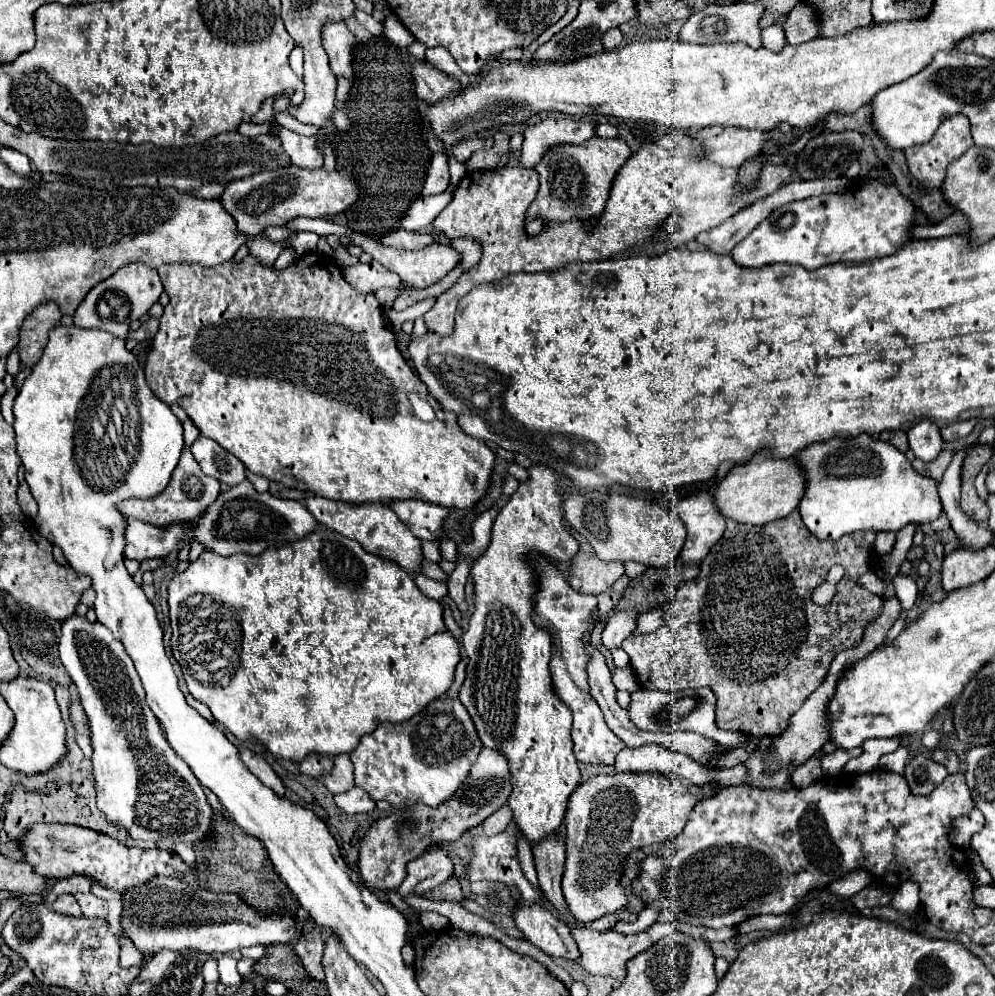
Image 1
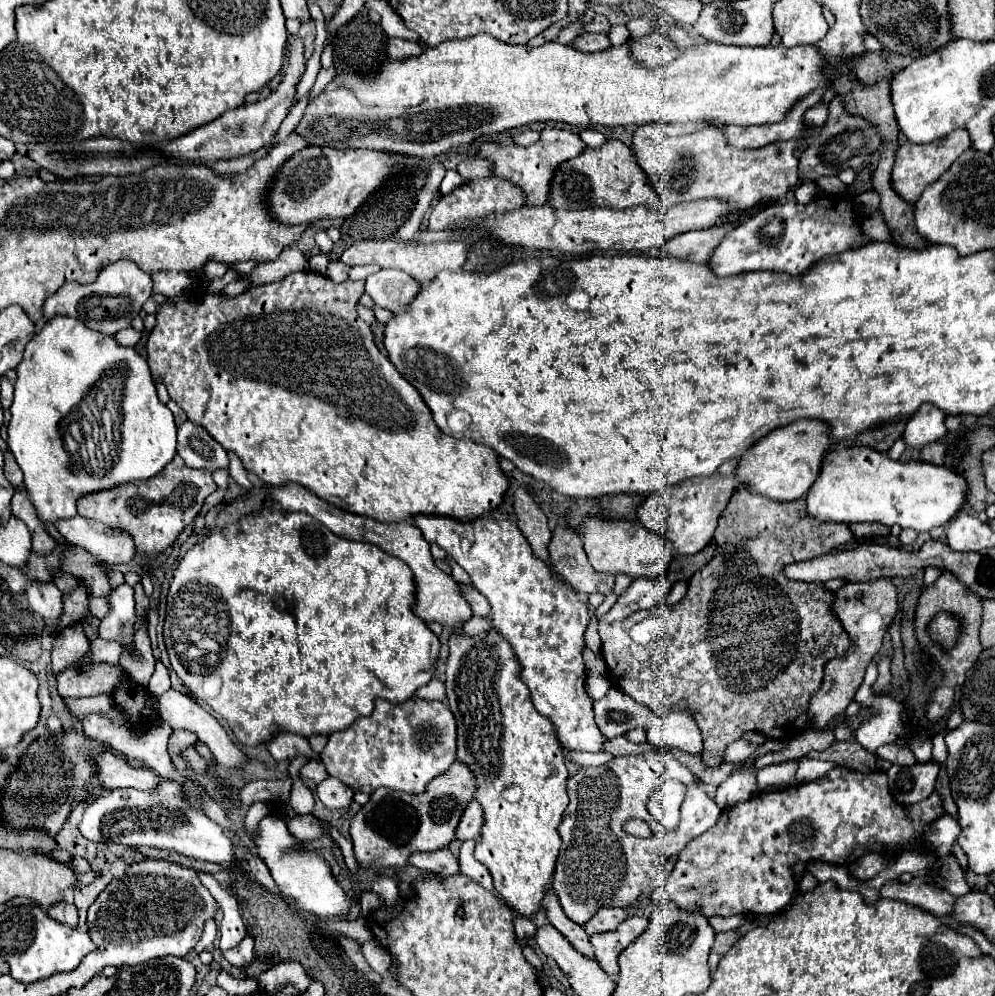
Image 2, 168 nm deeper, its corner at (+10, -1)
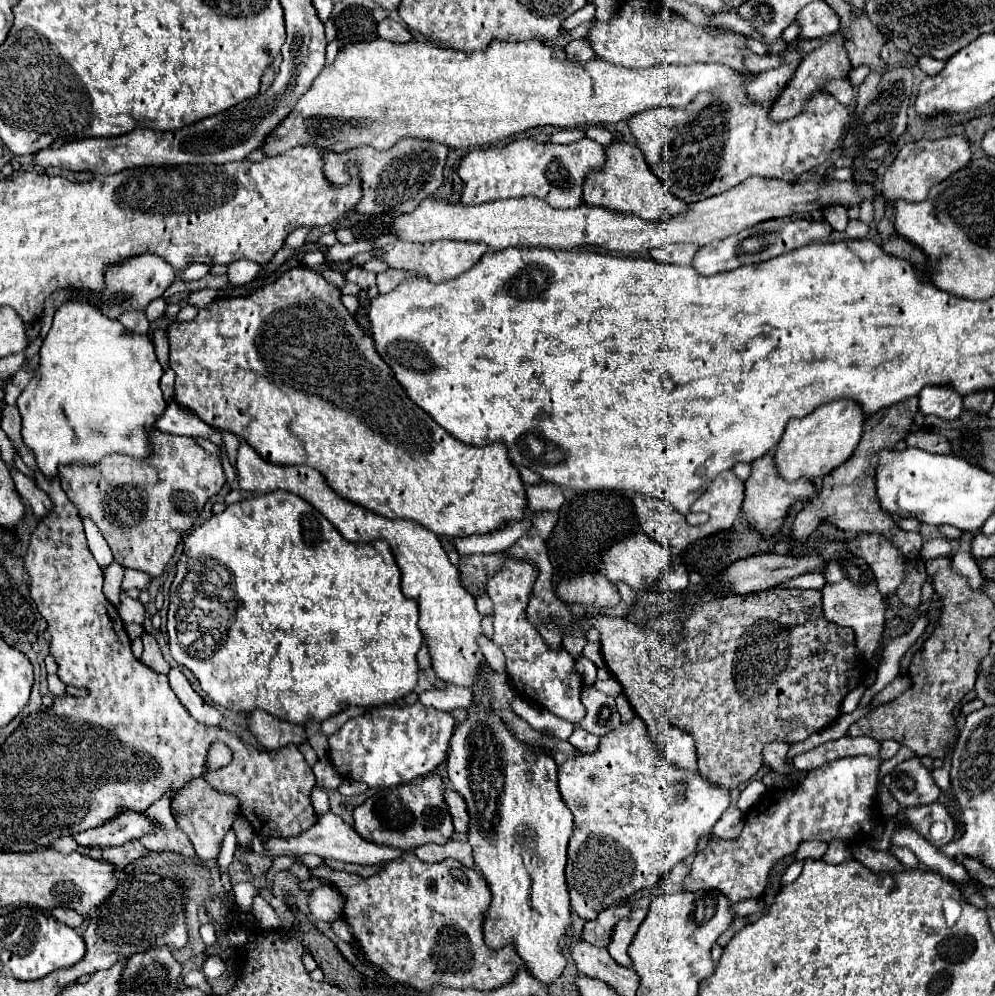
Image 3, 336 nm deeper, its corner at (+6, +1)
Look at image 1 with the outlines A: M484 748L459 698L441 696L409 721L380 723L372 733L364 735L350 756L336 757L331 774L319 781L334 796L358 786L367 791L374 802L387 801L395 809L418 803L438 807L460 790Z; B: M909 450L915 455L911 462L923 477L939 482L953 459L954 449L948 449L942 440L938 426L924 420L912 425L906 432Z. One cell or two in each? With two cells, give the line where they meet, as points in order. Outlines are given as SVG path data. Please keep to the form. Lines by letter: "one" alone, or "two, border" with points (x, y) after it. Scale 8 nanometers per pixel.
A: two, border (350, 756), (349, 759), (353, 764), (355, 785)
B: two, border (944, 445), (936, 456), (928, 462), (915, 458)

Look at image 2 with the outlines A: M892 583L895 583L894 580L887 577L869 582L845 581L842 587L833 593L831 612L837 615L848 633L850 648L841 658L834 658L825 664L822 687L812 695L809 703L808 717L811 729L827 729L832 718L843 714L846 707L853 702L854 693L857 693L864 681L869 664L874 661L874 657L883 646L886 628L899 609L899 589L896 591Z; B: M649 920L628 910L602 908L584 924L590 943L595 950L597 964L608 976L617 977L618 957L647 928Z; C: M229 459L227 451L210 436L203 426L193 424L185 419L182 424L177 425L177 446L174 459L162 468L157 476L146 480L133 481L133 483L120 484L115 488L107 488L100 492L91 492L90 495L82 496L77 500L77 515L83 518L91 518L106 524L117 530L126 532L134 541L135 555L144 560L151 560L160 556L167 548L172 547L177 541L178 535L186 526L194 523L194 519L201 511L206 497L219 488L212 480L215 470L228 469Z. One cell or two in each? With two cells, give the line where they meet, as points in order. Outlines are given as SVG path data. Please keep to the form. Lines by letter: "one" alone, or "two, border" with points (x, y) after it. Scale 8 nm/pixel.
A: one
B: two, border (628, 913), (613, 930), (594, 933), (590, 936)
C: two, border (176, 452), (191, 467), (201, 468), (211, 473)

